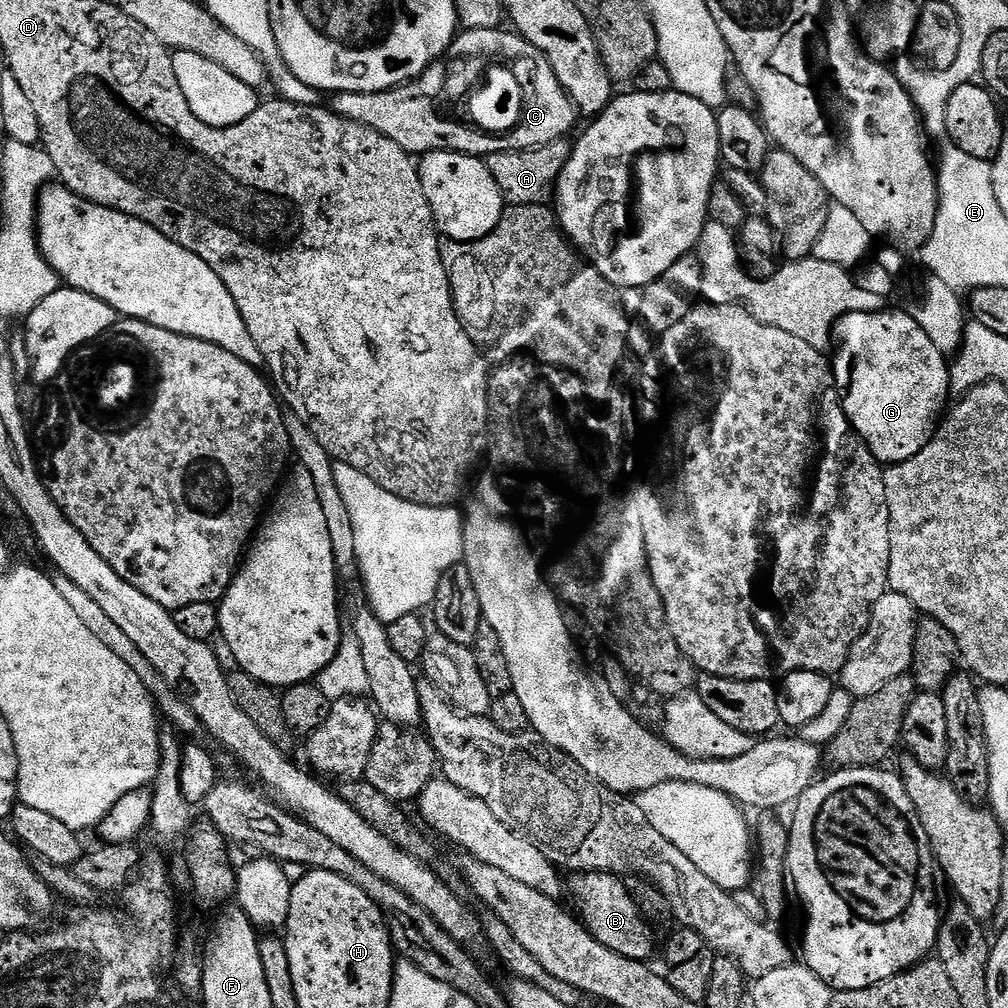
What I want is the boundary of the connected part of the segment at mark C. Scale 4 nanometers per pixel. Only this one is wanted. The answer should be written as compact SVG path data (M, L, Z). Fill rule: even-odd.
M503 27L461 31L447 53L433 61L416 80L385 92L341 92L331 97L330 107L350 122L378 130L378 134L390 138L390 142L398 142L409 154L461 152L487 158L495 152L540 148L565 139L578 121L572 100L562 90L544 54L515 31L504 31Z

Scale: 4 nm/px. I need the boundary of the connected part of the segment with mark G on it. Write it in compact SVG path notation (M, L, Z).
M904 312L854 313L836 321L831 331L830 363L840 392L840 404L852 429L872 451L881 465L901 464L932 440L942 419L942 413L949 407L950 364L941 345L922 330L915 315Z

